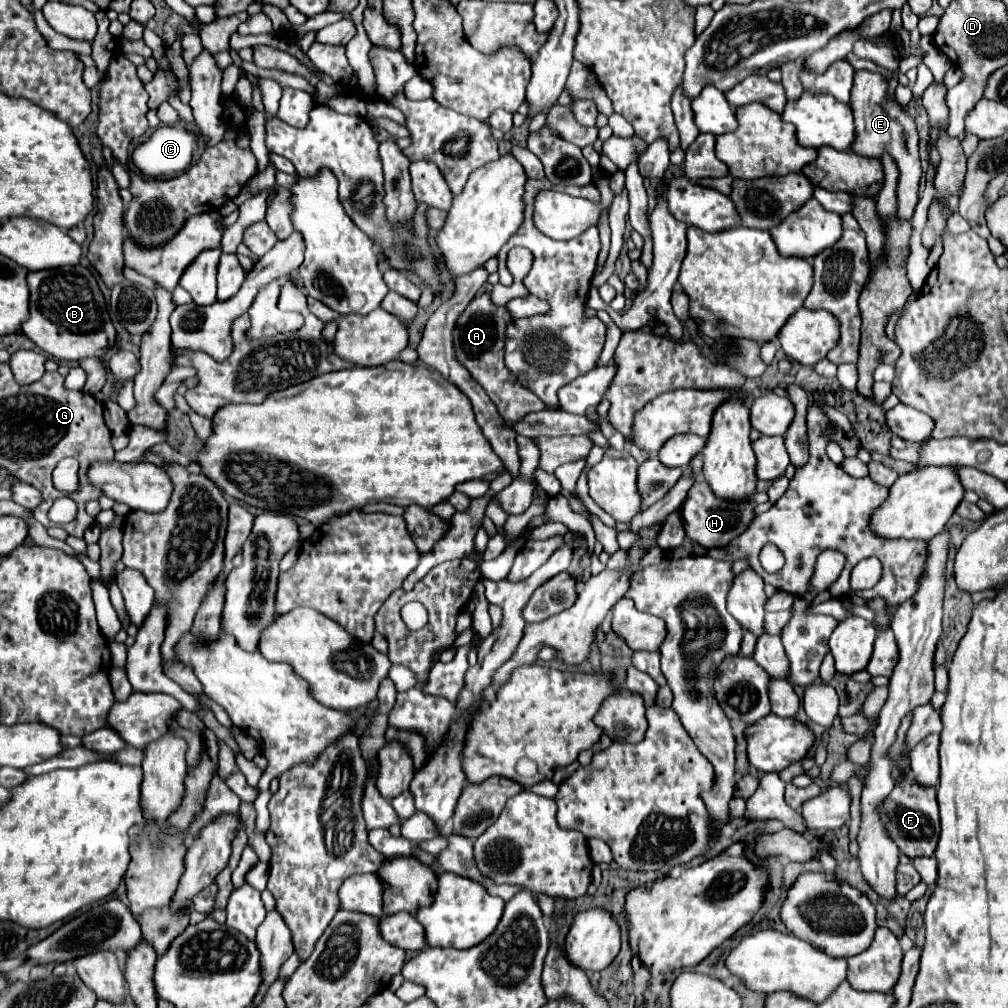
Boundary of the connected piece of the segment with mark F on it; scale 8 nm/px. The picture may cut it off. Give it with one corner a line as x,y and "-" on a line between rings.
900,780
884,802
886,804
882,804
882,820
884,820
892,840
898,844
900,852
906,854
908,858
932,856
936,850
938,836
940,836
940,816
938,816
936,790

